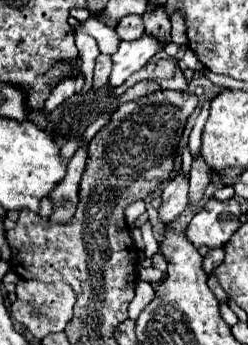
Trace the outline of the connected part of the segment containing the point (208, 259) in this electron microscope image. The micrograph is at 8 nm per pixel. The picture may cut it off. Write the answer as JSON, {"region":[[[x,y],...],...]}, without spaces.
{"region":[[[210,250],[206,256],[204,256],[204,262],[202,262],[202,268],[206,274],[212,274],[212,270],[224,260],[224,250]]]}

